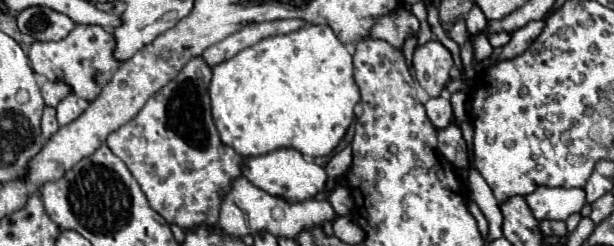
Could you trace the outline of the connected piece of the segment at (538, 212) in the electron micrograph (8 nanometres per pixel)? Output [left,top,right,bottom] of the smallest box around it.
[526,186,584,220]

